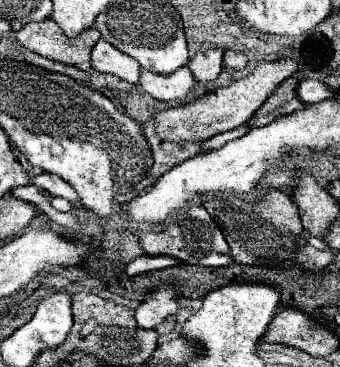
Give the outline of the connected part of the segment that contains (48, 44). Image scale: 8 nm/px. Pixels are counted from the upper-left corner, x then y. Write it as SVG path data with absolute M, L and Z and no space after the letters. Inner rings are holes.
M48 18L44 22L32 22L28 26L22 26L16 32L16 40L28 50L42 54L50 60L72 64L80 70L90 70L90 50L100 40L100 32L92 26L76 38L68 38L62 34L60 26L52 18Z

